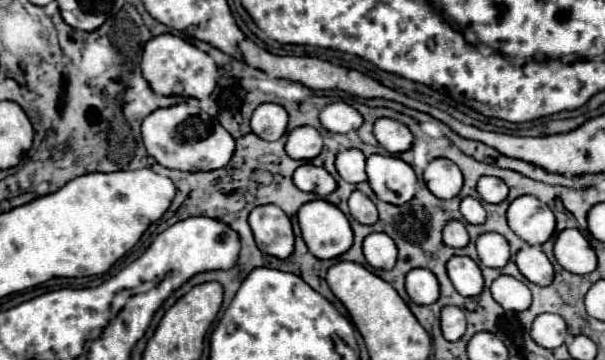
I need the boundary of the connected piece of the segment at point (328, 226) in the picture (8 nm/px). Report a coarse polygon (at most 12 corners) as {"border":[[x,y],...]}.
{"border":[[326,200],[306,202],[298,222],[320,260],[352,246],[348,218]]}

